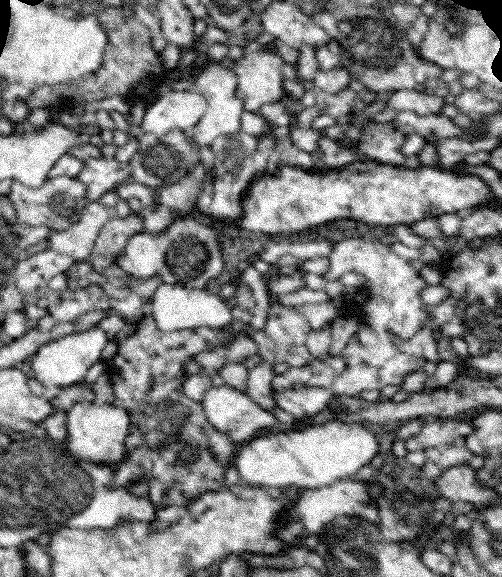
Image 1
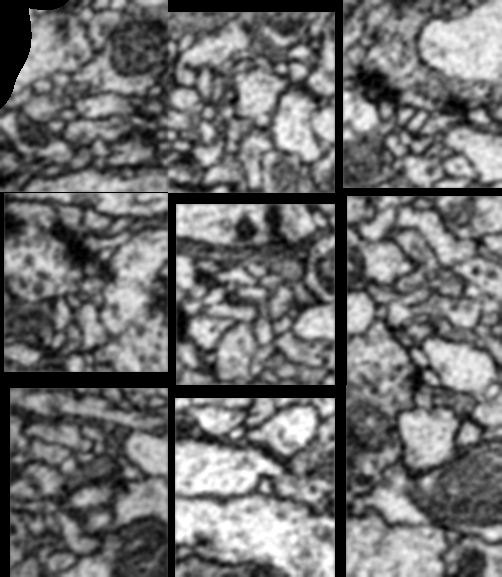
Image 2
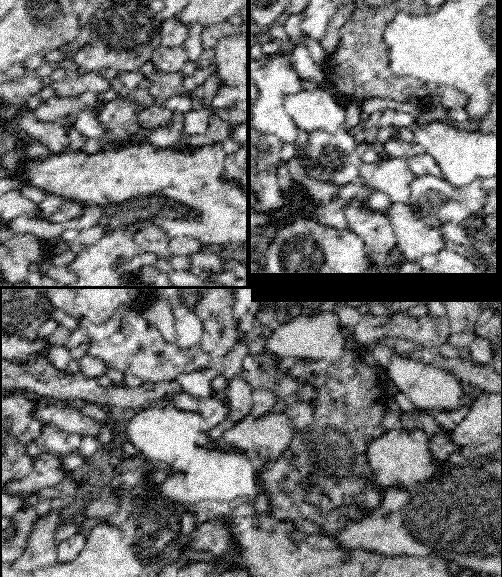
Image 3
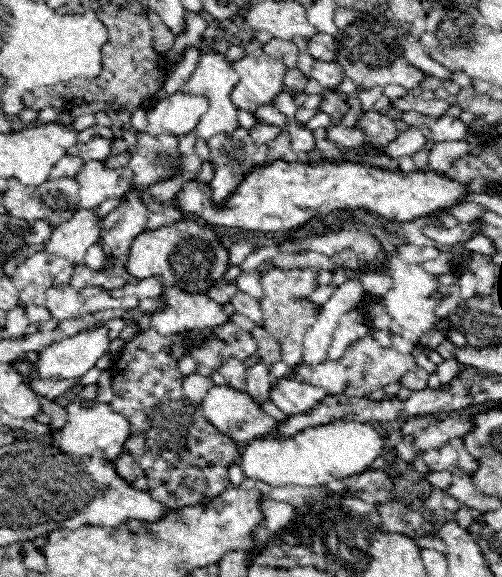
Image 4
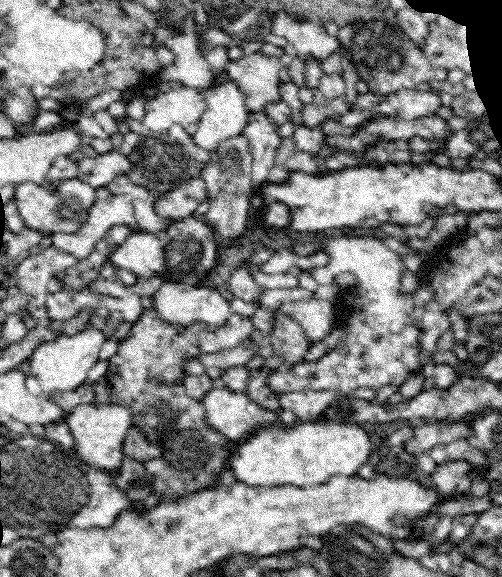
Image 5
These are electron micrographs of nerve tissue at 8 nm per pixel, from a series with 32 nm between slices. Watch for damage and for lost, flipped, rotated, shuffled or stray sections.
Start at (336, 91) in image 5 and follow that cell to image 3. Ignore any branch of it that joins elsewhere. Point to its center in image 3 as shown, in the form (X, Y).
(167, 60)

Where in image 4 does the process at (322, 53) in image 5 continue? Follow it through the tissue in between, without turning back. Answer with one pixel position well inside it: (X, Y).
(286, 21)

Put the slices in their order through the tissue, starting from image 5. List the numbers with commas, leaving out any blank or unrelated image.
5, 2, 1, 3, 4

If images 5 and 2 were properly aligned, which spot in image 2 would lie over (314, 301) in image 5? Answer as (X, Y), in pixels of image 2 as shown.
(209, 316)

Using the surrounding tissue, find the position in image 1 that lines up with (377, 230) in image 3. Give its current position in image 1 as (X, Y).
(114, 231)

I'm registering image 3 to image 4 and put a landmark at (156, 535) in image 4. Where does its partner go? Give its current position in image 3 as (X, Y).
(340, 562)

